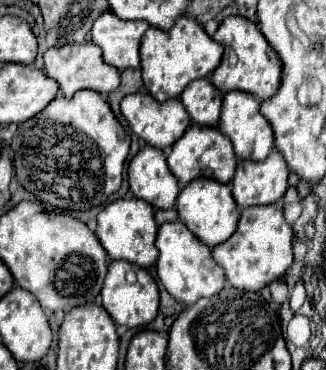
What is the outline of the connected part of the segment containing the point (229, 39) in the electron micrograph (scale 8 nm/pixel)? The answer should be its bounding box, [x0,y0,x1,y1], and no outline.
[211,16,281,102]

